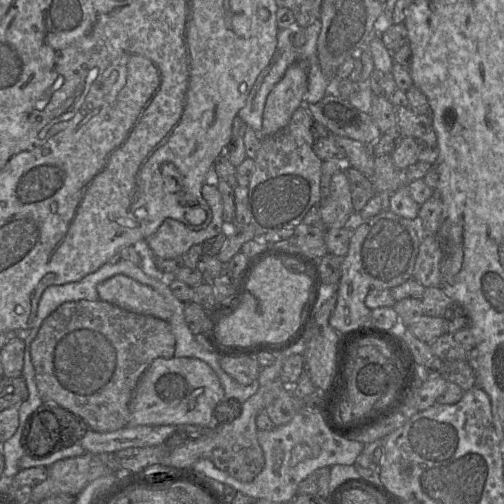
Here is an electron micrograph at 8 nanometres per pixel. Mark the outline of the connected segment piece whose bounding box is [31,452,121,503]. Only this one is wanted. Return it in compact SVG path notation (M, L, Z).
M97 453L60 459L48 467L46 479L31 488L31 499L38 503L57 494L77 496L91 481L119 472L111 471Z

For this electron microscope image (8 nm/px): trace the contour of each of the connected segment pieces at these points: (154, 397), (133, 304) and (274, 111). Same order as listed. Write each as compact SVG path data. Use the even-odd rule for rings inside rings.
M156 358L140 377L130 401L130 422L127 425L179 425L195 424L211 427L214 424L214 409L225 400L224 389L213 369L197 358Z
M114 275L97 285L100 300L116 305L126 311L153 316L169 321L171 306L152 287L126 275Z
M305 61L295 62L288 67L282 79L268 94L263 110L260 135L267 137L284 128L290 121L294 111L303 104L303 95L307 91L309 65Z

